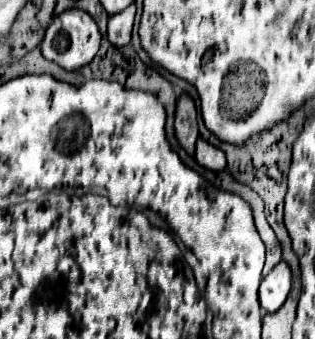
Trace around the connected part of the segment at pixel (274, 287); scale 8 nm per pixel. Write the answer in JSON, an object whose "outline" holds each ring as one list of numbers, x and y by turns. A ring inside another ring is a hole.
{"outline":[[281,260,261,282,259,302,265,312,277,312,289,294,291,288,291,270,285,260]]}

